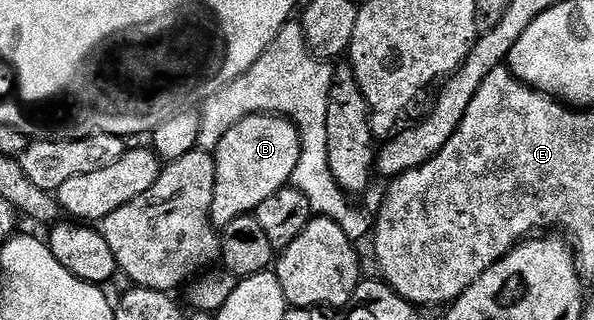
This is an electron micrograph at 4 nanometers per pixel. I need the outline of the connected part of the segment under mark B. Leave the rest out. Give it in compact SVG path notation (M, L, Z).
M248 116L242 122L238 122L231 130L226 130L226 134L222 138L222 142L218 142L215 153L216 157L216 173L214 174L214 202L212 203L212 222L217 229L223 230L227 224L234 222L234 218L239 216L247 216L255 213L258 206L262 206L262 202L266 202L266 198L270 198L270 194L274 194L278 190L289 187L292 175L294 174L294 166L298 166L298 158L300 157L300 132L296 125L290 120L284 119L283 116Z

